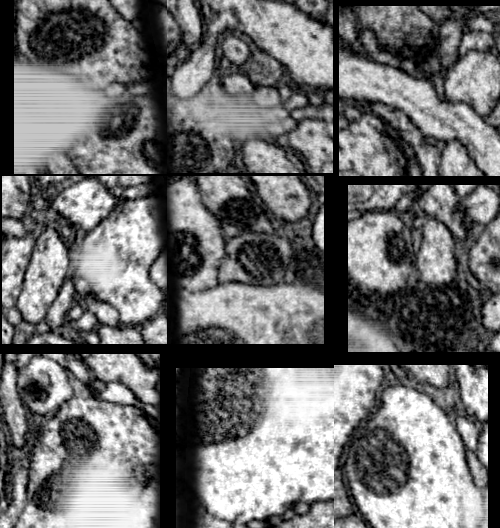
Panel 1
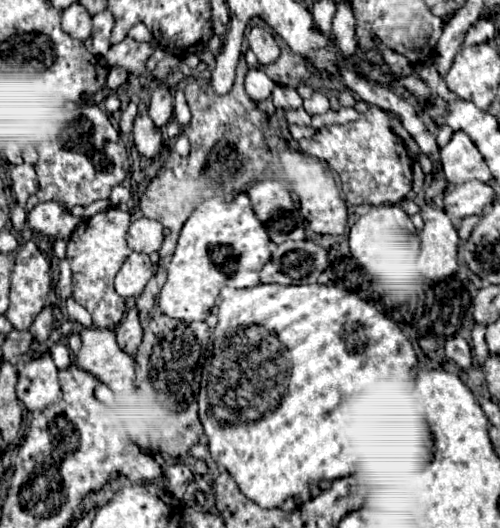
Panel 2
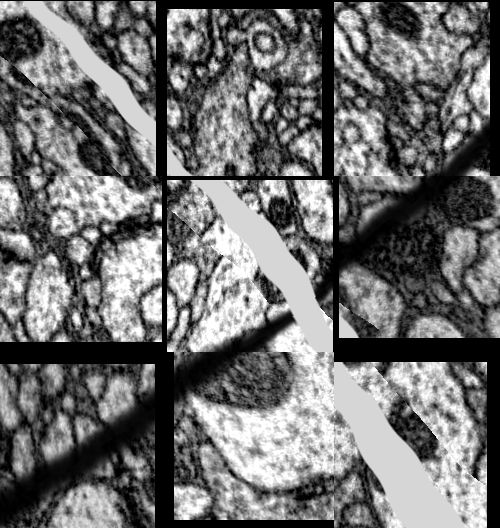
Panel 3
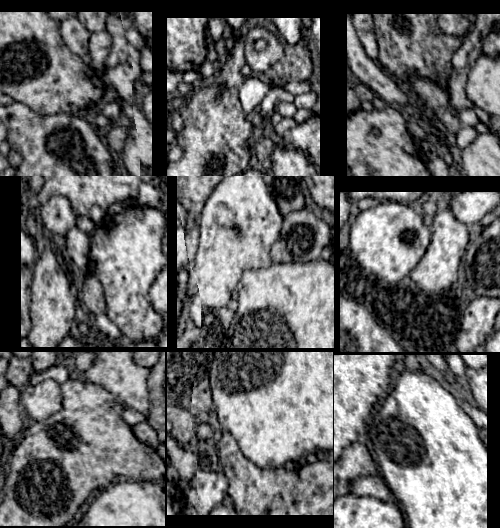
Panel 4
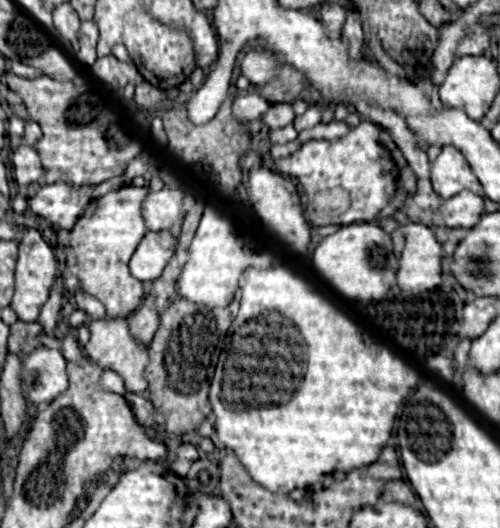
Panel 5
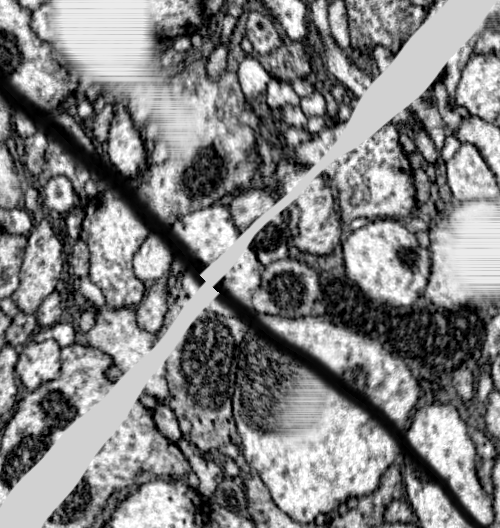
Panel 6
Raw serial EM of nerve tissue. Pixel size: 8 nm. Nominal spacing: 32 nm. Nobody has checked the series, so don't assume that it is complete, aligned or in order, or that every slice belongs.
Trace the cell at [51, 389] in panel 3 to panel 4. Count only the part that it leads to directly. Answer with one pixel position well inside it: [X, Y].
[43, 358]

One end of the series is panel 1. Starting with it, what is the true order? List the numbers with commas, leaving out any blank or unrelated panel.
1, 5, 2, 6, 4, 3

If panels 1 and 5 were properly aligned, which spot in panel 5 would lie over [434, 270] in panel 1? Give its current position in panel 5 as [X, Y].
[417, 276]

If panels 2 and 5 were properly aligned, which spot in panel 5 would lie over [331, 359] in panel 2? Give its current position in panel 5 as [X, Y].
[348, 351]

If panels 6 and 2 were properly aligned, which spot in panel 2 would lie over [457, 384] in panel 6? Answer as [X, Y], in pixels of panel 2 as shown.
[453, 353]

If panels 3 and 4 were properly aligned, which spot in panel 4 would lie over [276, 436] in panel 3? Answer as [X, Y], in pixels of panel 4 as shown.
[276, 410]

